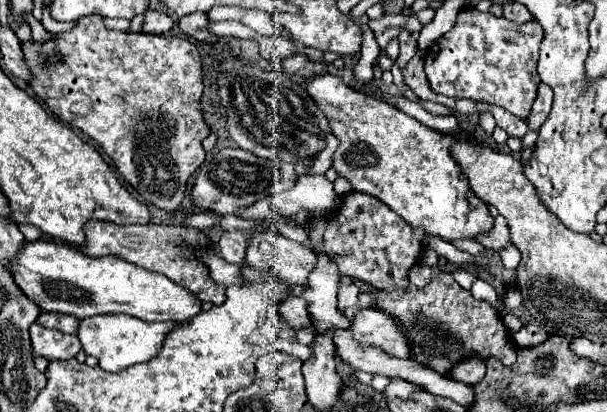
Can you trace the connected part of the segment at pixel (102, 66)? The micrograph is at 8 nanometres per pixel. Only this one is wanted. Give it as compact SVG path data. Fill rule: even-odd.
M82 18L78 20L76 28L68 30L68 32L60 32L56 34L54 40L46 42L46 44L34 44L32 40L22 44L22 52L24 58L34 74L34 80L30 82L32 90L48 104L48 108L66 124L70 124L72 128L82 130L84 134L88 134L92 140L96 140L100 144L100 148L114 160L118 172L122 174L122 178L148 202L148 204L180 204L184 200L184 192L188 186L188 180L192 176L192 172L196 172L196 168L200 168L200 164L206 158L206 152L202 148L202 140L210 134L208 124L204 122L202 110L200 110L200 96L202 96L202 62L200 62L200 54L196 50L196 46L184 38L178 36L156 36L156 34L128 34L128 32L114 32L108 30L102 22L102 18Z

